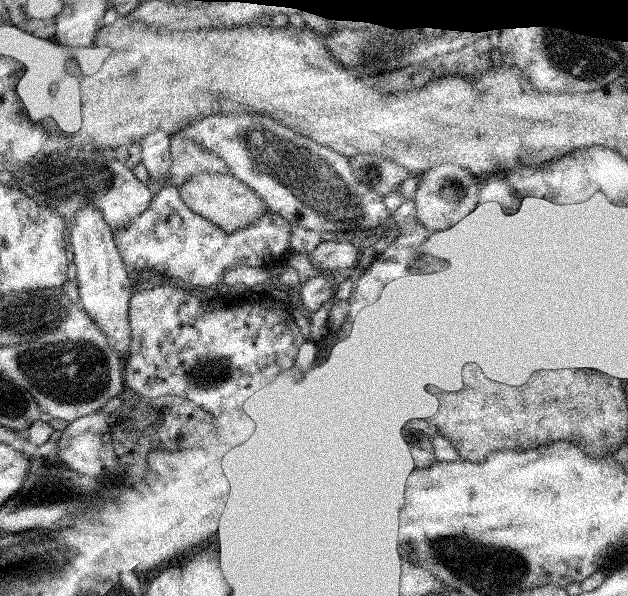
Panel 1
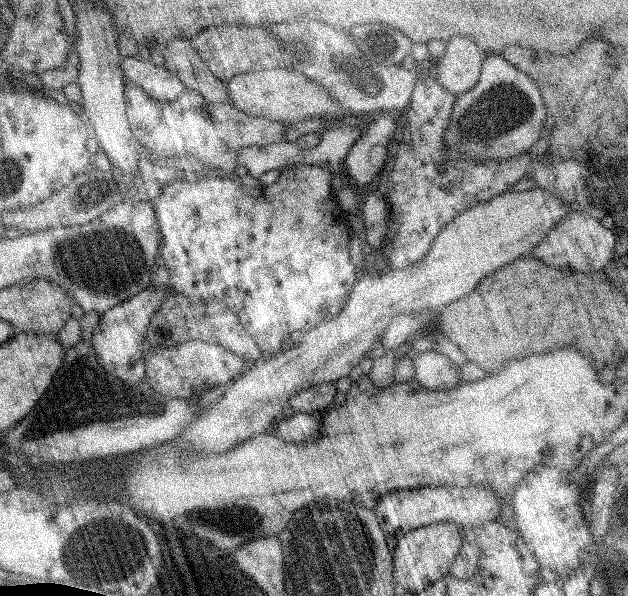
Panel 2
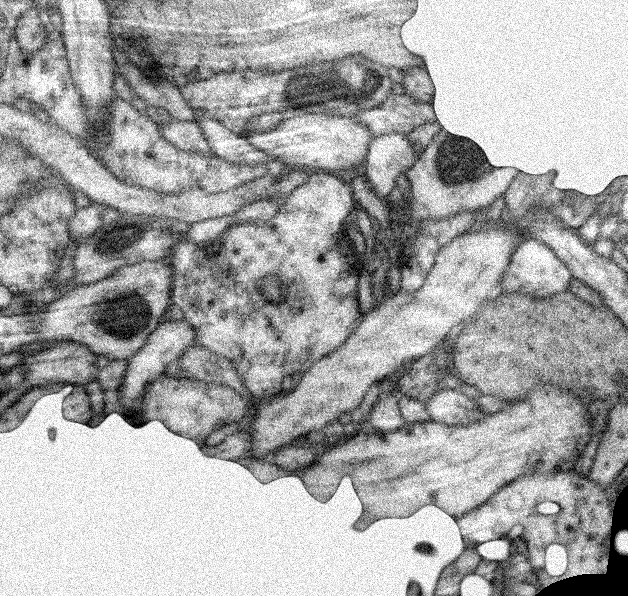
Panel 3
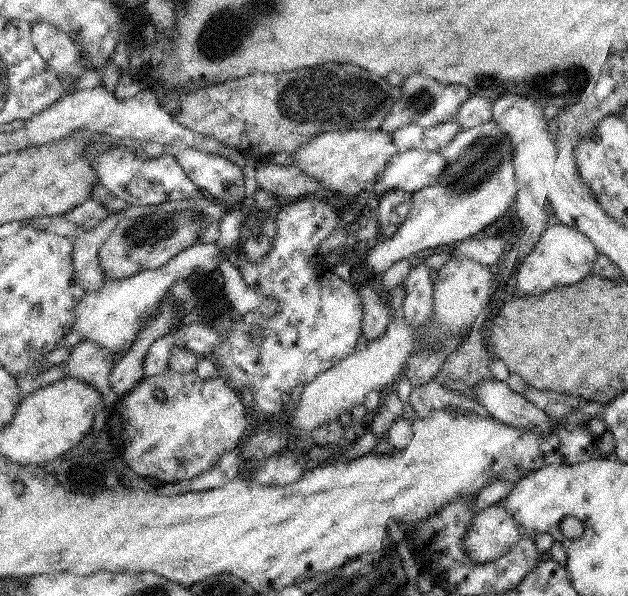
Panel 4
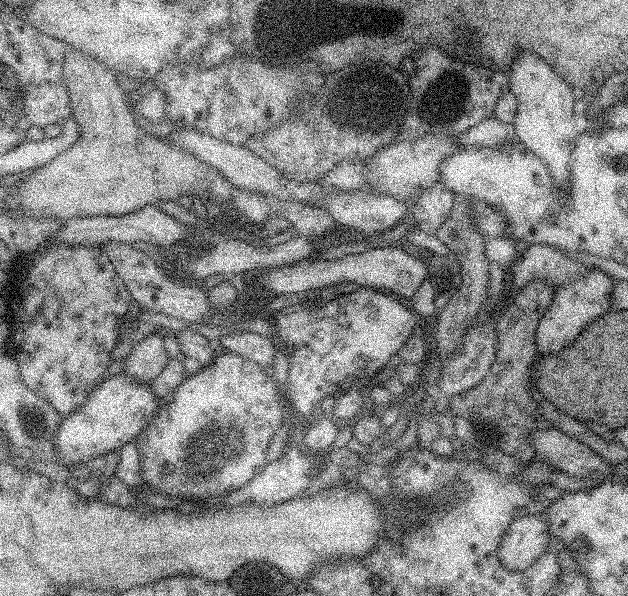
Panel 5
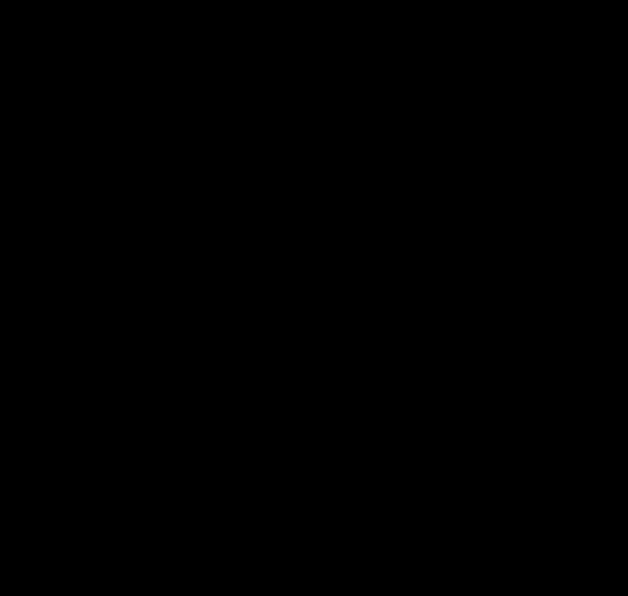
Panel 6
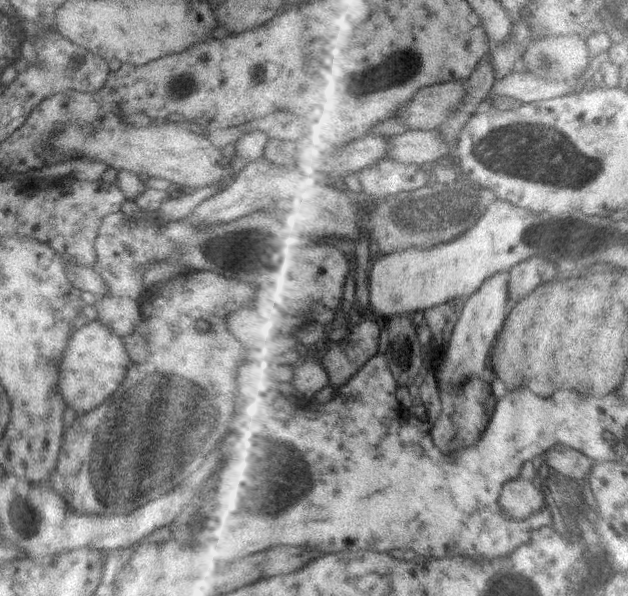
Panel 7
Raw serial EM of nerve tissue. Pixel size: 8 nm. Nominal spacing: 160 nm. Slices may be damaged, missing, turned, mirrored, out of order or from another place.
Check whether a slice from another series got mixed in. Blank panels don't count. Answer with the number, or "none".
none

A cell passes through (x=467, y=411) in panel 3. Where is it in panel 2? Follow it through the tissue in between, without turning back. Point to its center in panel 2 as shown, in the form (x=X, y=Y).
(x=430, y=371)

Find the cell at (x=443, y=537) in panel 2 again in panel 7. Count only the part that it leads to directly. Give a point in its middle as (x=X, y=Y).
(x=521, y=497)

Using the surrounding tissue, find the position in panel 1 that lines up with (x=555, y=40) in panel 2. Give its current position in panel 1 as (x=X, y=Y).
(x=562, y=164)

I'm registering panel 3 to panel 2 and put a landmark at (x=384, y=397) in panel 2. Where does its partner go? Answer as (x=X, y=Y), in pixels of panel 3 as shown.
(x=384, y=435)

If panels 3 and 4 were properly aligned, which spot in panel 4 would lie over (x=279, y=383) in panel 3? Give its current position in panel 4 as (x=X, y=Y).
(x=277, y=397)

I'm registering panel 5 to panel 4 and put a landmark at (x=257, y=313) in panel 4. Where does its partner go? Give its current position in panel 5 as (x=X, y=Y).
(x=293, y=330)

